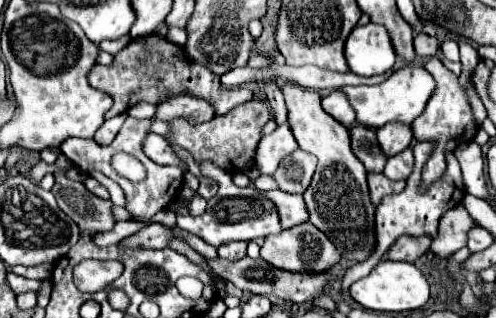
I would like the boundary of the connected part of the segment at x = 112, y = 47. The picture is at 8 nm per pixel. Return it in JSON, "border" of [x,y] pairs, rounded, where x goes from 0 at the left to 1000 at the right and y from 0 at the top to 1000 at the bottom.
{"border":[[[252,110],[252,116],[236,123],[236,129],[204,129],[204,135],[200,135],[200,148],[204,148],[204,160],[216,160],[216,167],[232,173],[232,167],[240,167],[240,160],[260,135],[260,129],[264,129],[264,116],[260,116],[260,110]]]}

